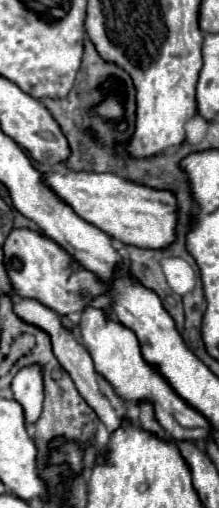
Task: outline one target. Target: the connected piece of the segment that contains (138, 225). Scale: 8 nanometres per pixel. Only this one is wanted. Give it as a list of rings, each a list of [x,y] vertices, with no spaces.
[[[46,173],[44,181],[82,219],[102,229],[110,237],[122,241],[124,245],[140,249],[168,249],[176,241],[180,209],[176,203],[176,195],[168,189],[146,187],[116,173]]]

